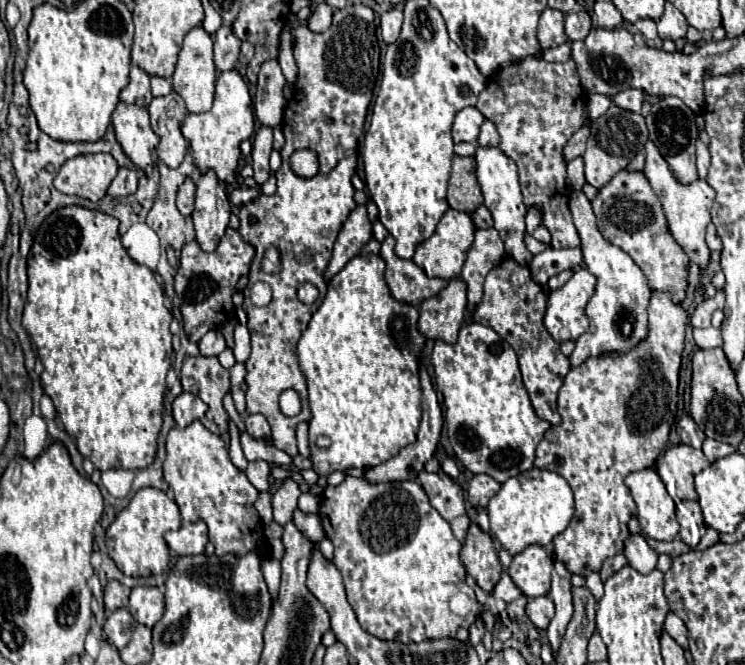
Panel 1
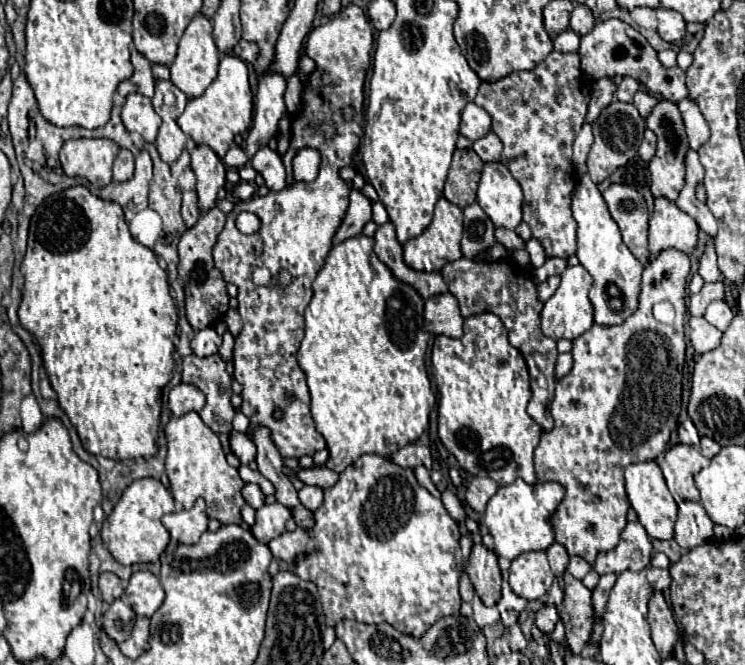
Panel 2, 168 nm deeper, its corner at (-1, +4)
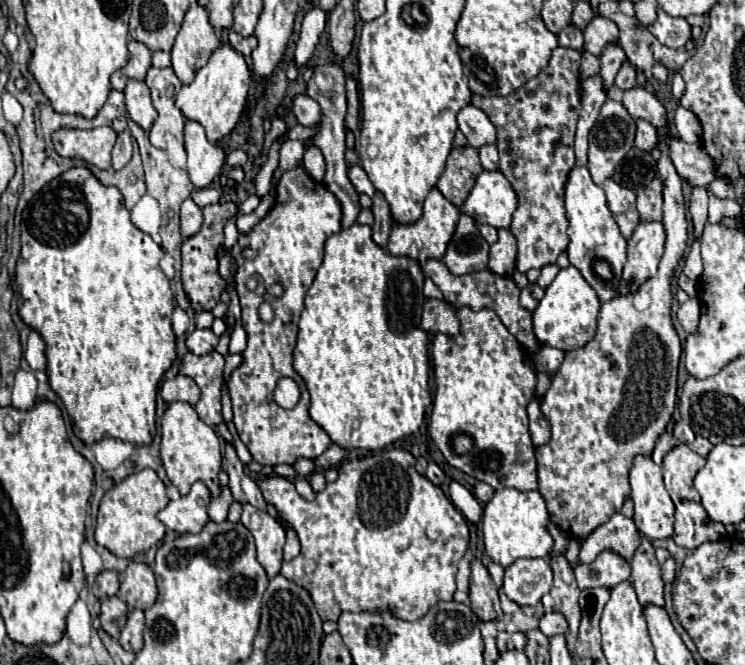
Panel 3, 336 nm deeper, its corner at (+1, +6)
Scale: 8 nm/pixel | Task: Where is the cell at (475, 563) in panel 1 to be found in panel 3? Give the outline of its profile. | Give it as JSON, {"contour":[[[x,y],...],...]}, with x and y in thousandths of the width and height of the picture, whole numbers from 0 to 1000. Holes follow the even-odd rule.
{"contour":[[[644,841],[634,844],[634,862],[631,862],[631,907],[634,907],[634,919],[655,934],[655,931],[666,931],[668,928],[668,886],[655,862],[655,856],[647,850]]]}

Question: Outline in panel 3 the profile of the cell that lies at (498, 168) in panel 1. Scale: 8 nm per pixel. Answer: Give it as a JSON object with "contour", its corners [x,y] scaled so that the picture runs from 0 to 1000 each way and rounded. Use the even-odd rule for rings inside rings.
{"contour":[[[650,257],[642,263],[620,317],[634,323],[647,338],[652,335],[671,344],[685,341],[693,311],[693,290],[674,257]]]}

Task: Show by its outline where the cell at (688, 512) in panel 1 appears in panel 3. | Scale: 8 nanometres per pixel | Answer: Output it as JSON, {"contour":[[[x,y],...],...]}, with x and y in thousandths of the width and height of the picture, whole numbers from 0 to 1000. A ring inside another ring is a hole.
{"contour":[[[899,744],[907,764],[907,783],[902,811],[907,820],[921,826],[934,826],[942,817],[964,814],[974,808],[974,795],[969,786],[961,786],[945,768],[941,752],[937,756],[923,750],[905,750]]]}

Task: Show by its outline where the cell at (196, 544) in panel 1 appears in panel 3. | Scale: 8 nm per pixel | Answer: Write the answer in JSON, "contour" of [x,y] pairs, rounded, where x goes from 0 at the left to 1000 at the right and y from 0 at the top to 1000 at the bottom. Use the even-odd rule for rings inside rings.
{"contour":[[[263,723],[250,747],[228,753],[223,765],[212,771],[212,780],[236,802],[268,802],[279,786],[282,741],[274,726]]]}

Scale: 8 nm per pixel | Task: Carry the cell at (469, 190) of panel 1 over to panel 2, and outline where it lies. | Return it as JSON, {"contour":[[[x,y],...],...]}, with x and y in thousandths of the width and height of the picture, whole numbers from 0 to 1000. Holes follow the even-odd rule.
{"contour":[[[612,224],[607,236],[607,251],[596,278],[596,296],[623,314],[626,308],[639,305],[639,284],[647,260],[647,239],[636,224]]]}

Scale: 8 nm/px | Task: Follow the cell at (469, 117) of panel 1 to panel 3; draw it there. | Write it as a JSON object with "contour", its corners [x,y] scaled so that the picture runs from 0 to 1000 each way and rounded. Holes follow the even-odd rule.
{"contour":[[[626,158],[615,170],[615,191],[628,209],[628,215],[639,224],[644,224],[650,215],[666,215],[663,188],[658,185],[655,173],[636,158]]]}

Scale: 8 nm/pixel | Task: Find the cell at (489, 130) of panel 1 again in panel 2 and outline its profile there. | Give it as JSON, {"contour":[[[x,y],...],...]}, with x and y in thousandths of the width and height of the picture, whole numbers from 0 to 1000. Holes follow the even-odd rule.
{"contour":[[[658,197],[652,206],[636,212],[636,227],[644,233],[644,239],[650,245],[658,242],[671,242],[671,227],[674,227],[674,215],[671,209]]]}

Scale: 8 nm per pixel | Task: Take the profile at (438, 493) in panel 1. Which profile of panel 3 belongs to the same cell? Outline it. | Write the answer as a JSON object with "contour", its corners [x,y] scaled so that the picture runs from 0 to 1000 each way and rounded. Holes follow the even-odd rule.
{"contour":[[[581,693],[574,696],[572,707],[572,717],[585,731],[592,731],[600,722],[597,711],[593,705]]]}

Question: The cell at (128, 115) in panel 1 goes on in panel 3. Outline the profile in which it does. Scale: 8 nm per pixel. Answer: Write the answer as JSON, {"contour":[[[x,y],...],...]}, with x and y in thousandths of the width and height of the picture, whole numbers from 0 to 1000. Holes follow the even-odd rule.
{"contour":[[[174,119],[166,134],[166,143],[169,143],[172,179],[177,179],[183,188],[188,188],[191,194],[199,197],[209,179],[209,164],[204,161],[201,137],[199,137],[196,125]]]}

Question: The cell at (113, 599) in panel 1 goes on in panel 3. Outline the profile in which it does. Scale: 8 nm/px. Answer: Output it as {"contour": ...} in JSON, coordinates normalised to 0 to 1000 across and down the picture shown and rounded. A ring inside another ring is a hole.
{"contour":[[[134,859],[129,868],[129,877],[123,883],[123,892],[129,898],[150,898],[161,886],[161,871],[156,859]]]}

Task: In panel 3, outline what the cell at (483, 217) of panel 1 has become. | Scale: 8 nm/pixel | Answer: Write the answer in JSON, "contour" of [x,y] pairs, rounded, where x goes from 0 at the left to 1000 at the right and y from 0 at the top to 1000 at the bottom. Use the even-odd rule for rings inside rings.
{"contour":[[[626,320],[617,323],[612,350],[593,389],[609,414],[623,414],[655,402],[658,368],[642,347],[642,332]]]}

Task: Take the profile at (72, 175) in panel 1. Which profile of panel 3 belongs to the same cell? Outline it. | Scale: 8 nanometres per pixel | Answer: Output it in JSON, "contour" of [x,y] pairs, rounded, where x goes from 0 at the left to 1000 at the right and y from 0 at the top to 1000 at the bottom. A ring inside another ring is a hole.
{"contour":[[[148,191],[132,194],[81,194],[70,203],[72,221],[83,236],[113,239],[132,254],[148,251],[148,227],[156,215],[156,200]]]}

